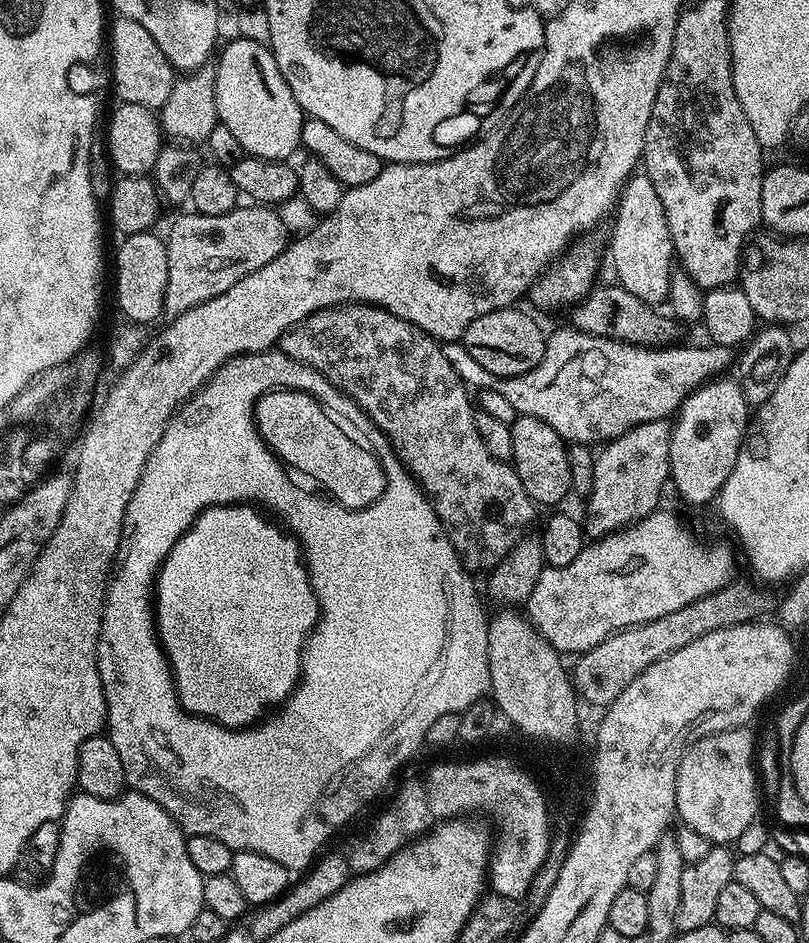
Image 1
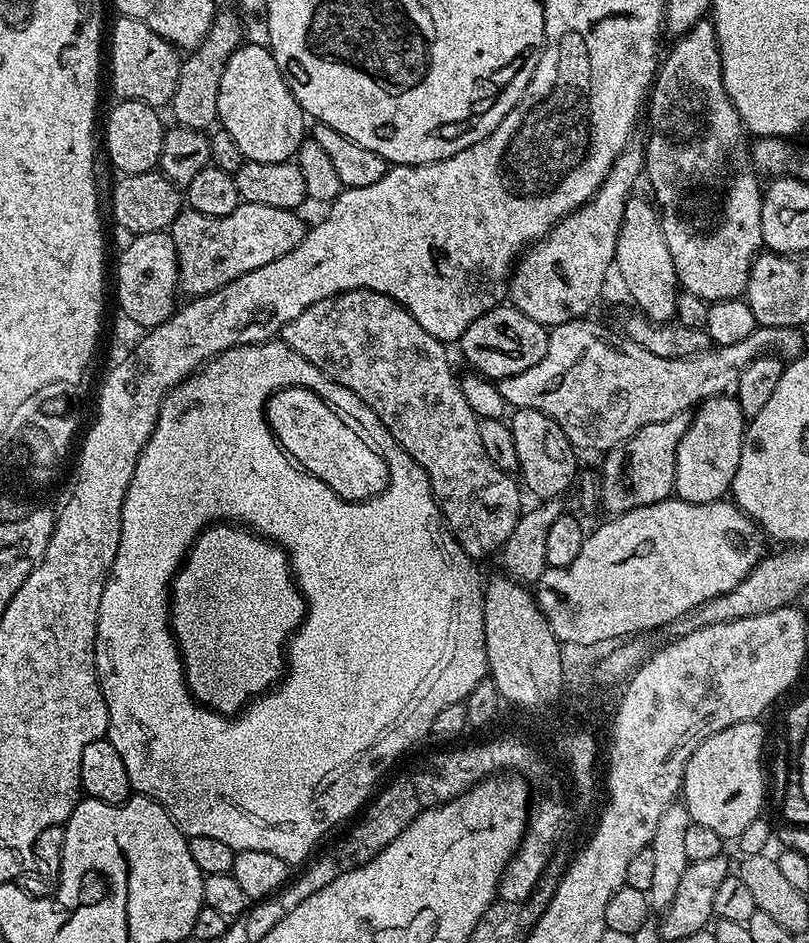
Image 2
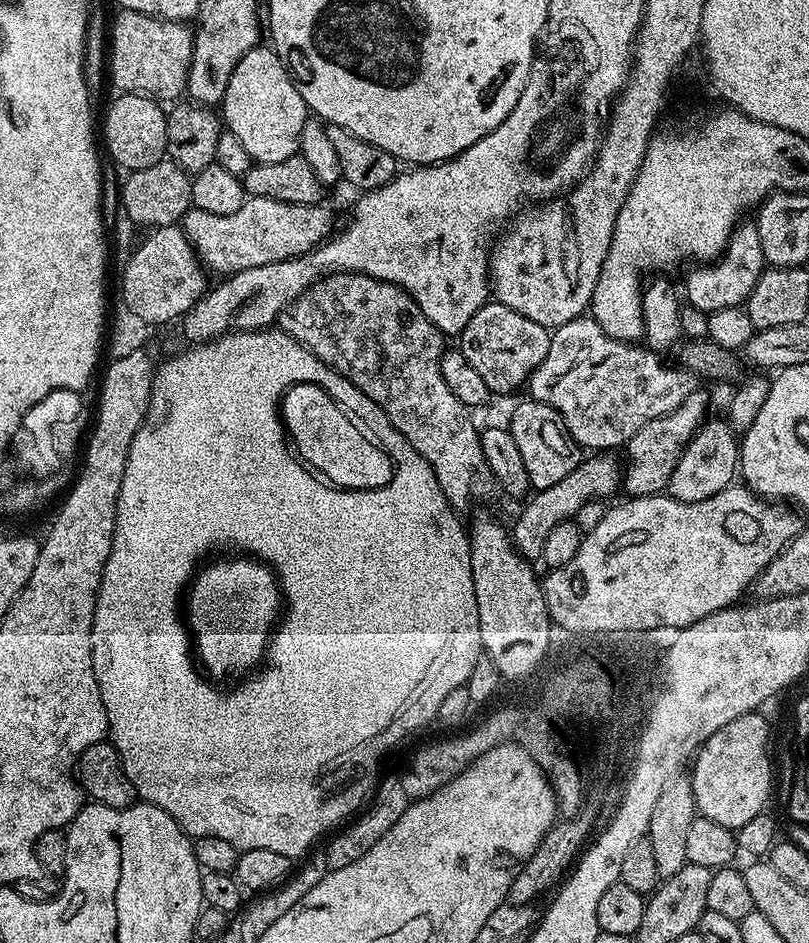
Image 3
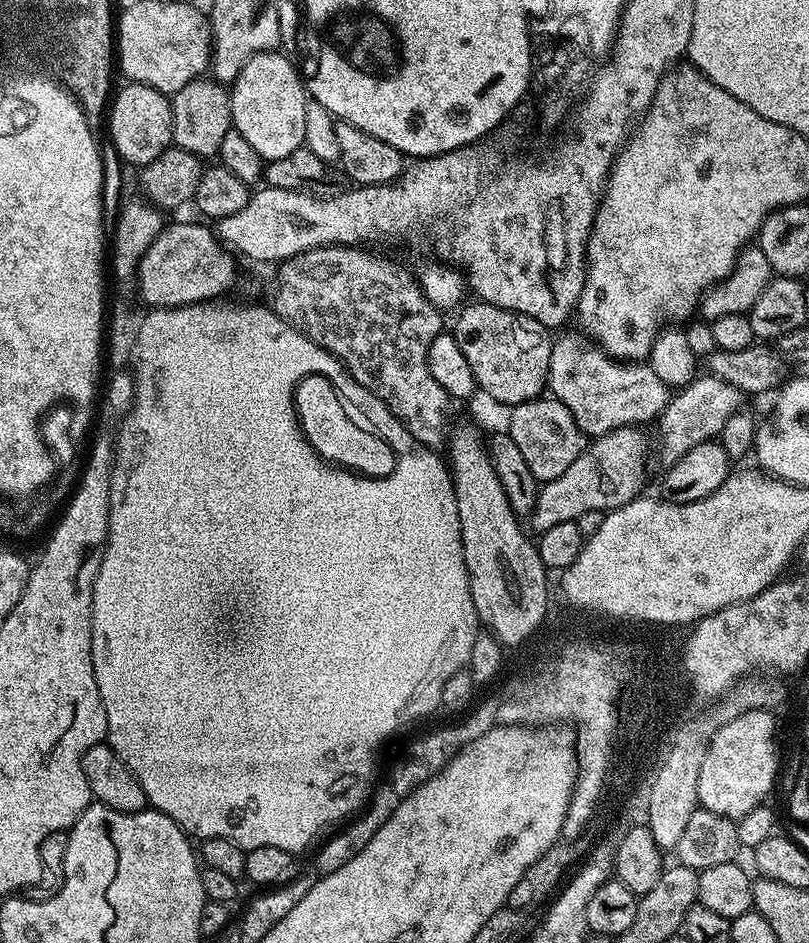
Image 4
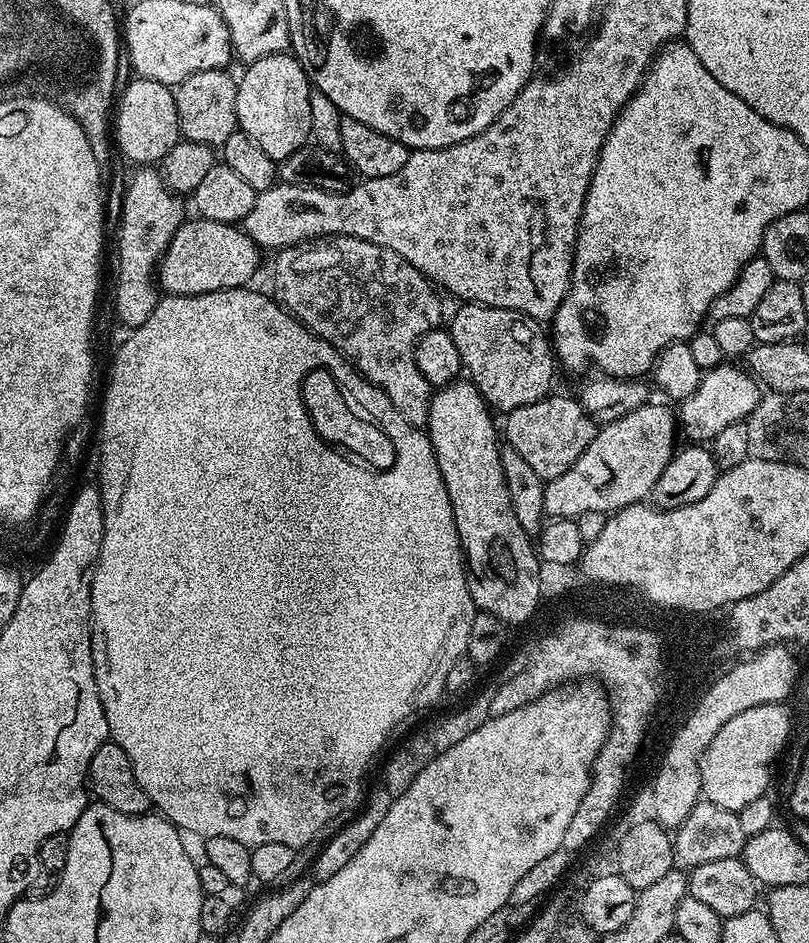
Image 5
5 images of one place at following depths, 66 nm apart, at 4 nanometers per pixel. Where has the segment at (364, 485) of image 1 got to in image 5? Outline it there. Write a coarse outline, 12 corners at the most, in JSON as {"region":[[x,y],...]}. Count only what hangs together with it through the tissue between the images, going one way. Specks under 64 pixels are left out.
{"region":[[325,368],[300,393],[314,430],[369,469],[396,457],[374,420],[350,411]]}

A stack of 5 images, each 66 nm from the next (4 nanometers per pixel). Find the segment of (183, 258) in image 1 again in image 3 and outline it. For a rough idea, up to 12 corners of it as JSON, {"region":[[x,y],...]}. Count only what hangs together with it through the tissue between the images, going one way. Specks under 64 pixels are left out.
{"region":[[248,196],[182,227],[224,278],[292,260],[334,232],[320,204]]}

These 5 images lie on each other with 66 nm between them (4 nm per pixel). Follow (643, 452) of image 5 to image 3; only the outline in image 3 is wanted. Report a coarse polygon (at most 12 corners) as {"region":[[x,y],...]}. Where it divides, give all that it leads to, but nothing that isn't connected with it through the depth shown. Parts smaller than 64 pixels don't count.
{"region":[[581,459],[539,489],[510,524],[512,544],[540,560],[546,534],[586,502],[621,491],[621,461]]}

